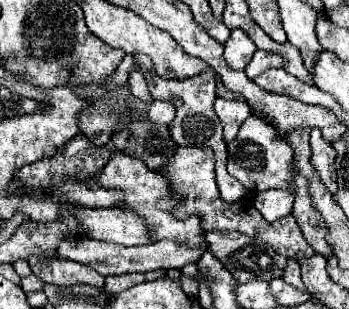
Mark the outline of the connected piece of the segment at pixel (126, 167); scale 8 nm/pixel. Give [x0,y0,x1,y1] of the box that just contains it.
[96,151,204,247]

